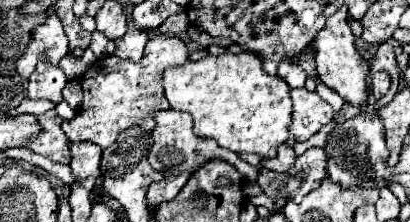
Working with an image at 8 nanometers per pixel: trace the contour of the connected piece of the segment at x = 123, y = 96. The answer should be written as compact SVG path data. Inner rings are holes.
M157 33L149 39L145 55L141 61L129 61L115 55L105 55L95 61L95 65L81 77L81 87L85 99L77 109L77 115L71 121L63 123L63 131L69 141L91 141L109 147L117 135L133 125L139 125L147 131L153 131L155 117L153 113L169 109L169 103L163 95L161 75L165 67L179 65L189 59L189 49L181 37L171 37Z

